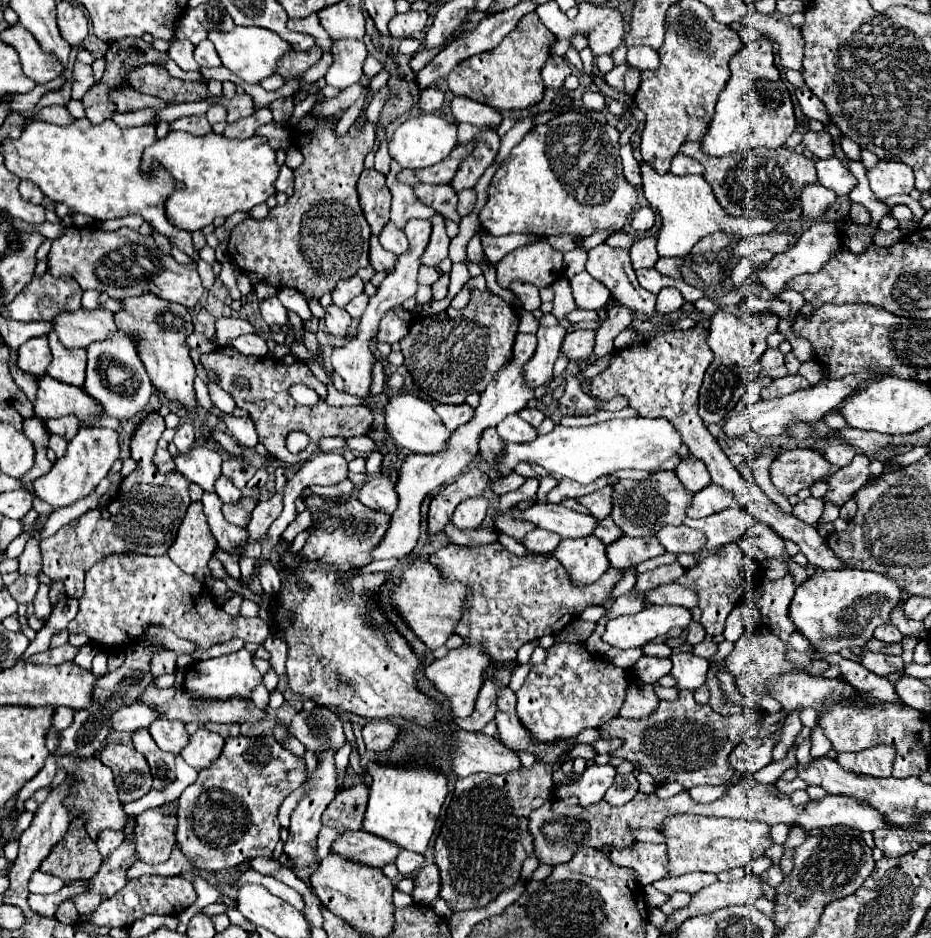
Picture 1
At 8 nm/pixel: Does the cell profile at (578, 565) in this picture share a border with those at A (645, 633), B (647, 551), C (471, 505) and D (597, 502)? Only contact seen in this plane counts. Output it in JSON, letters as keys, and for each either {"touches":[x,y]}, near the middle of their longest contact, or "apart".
{"A":"apart","B":{"touches":[607,556]},"C":"apart","D":"apart"}

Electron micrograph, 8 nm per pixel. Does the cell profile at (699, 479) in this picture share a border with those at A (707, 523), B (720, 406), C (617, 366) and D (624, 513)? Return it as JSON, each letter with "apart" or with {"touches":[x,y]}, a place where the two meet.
{"A":"apart","B":"apart","C":{"touches":[704,464]},"D":{"touches":[682,483]}}

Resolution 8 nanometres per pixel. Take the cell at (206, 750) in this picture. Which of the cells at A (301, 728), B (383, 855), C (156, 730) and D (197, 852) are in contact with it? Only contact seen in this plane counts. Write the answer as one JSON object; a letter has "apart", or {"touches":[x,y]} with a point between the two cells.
{"A":"apart","B":"apart","C":{"touches":[185,744]},"D":{"touches":[217,757]}}

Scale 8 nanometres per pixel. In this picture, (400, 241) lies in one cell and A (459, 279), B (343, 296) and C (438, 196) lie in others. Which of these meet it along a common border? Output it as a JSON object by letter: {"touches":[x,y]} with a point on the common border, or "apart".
{"A":"apart","B":"apart","C":"apart"}

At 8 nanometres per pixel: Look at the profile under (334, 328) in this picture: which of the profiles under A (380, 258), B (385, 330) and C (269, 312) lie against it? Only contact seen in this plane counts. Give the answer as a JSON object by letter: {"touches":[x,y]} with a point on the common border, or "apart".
{"A":"apart","B":"apart","C":"apart"}

